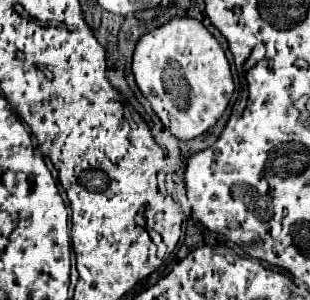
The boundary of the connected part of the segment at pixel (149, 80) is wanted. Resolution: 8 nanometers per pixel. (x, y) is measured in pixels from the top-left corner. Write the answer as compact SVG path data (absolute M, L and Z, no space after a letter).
M173 18L141 36L133 54L133 74L153 112L177 140L195 140L205 134L229 106L235 84L219 42L193 18Z

